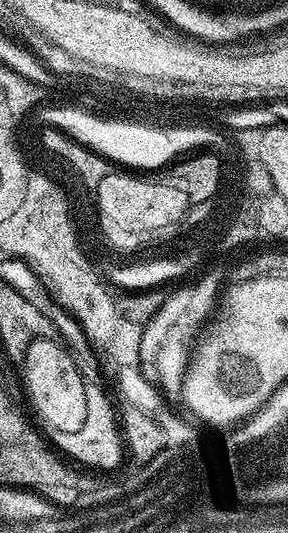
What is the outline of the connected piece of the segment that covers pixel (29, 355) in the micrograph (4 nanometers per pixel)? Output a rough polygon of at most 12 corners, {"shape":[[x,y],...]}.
{"shape":[[56,337],[34,338],[25,390],[50,431],[87,415],[81,366]]}

